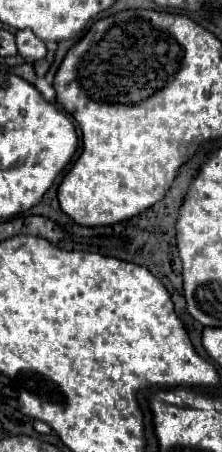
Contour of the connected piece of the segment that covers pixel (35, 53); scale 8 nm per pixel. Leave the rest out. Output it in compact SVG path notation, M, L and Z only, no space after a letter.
M18 30L16 32L16 46L18 46L18 54L22 58L28 58L32 62L42 60L46 56L46 46L40 38L36 38L32 34L32 30Z

